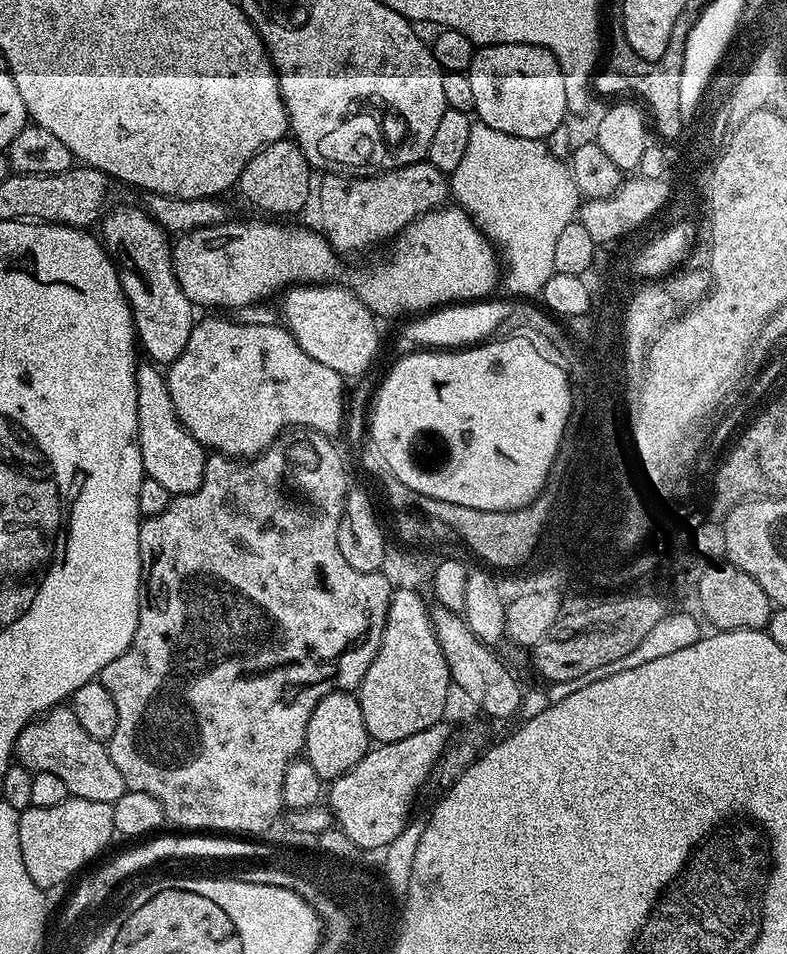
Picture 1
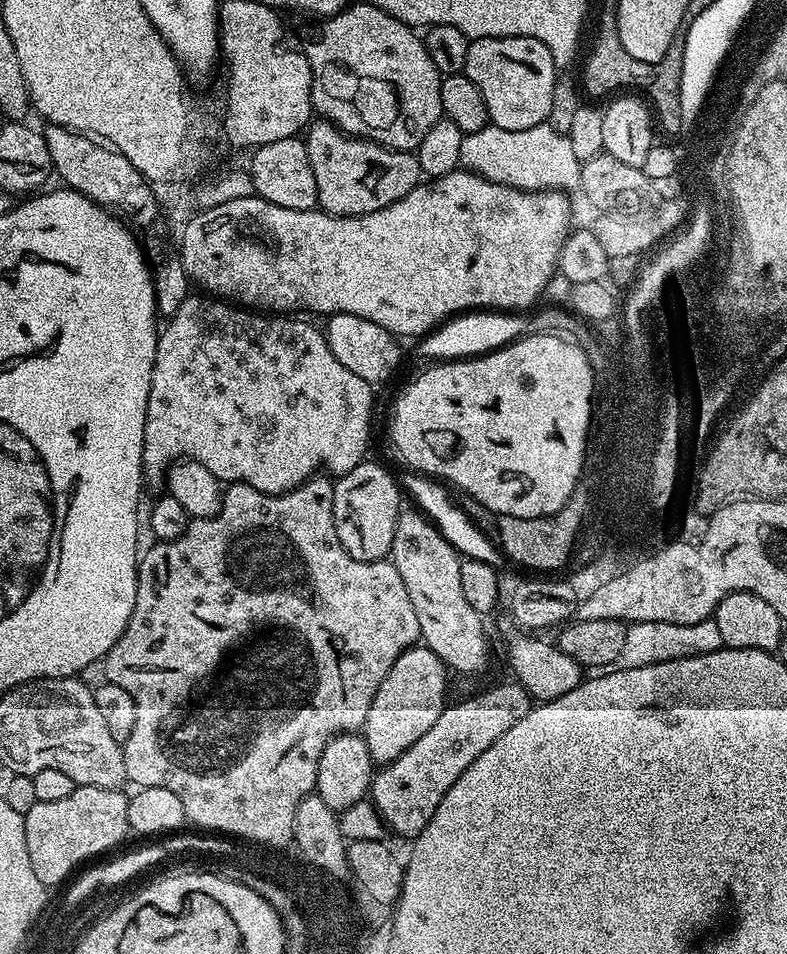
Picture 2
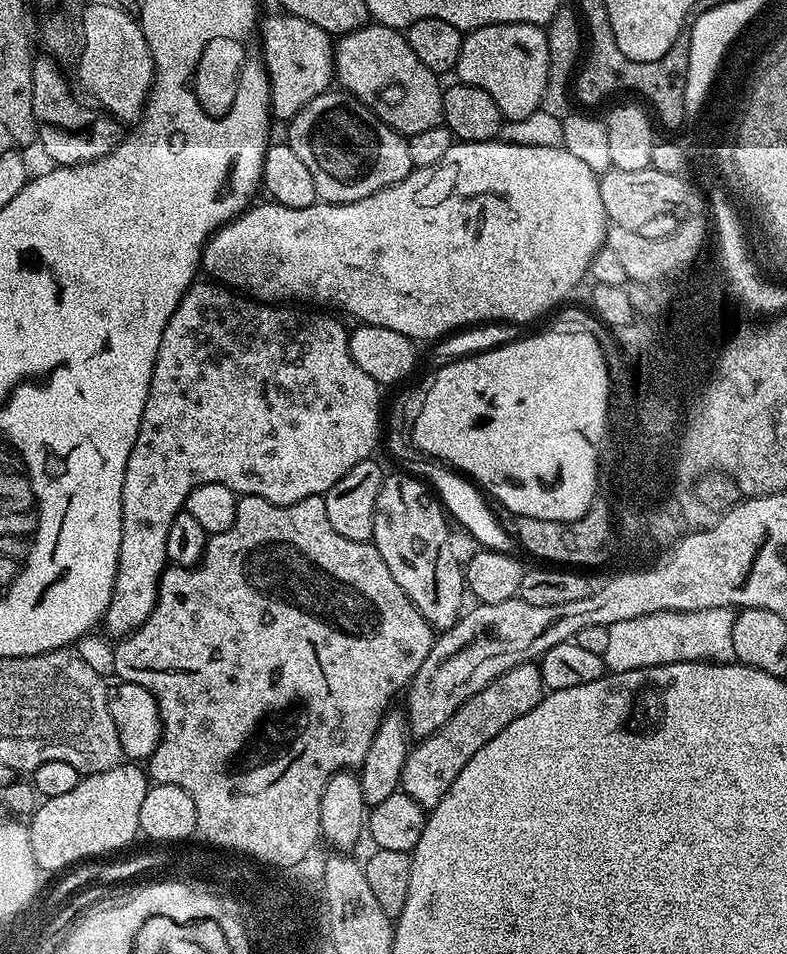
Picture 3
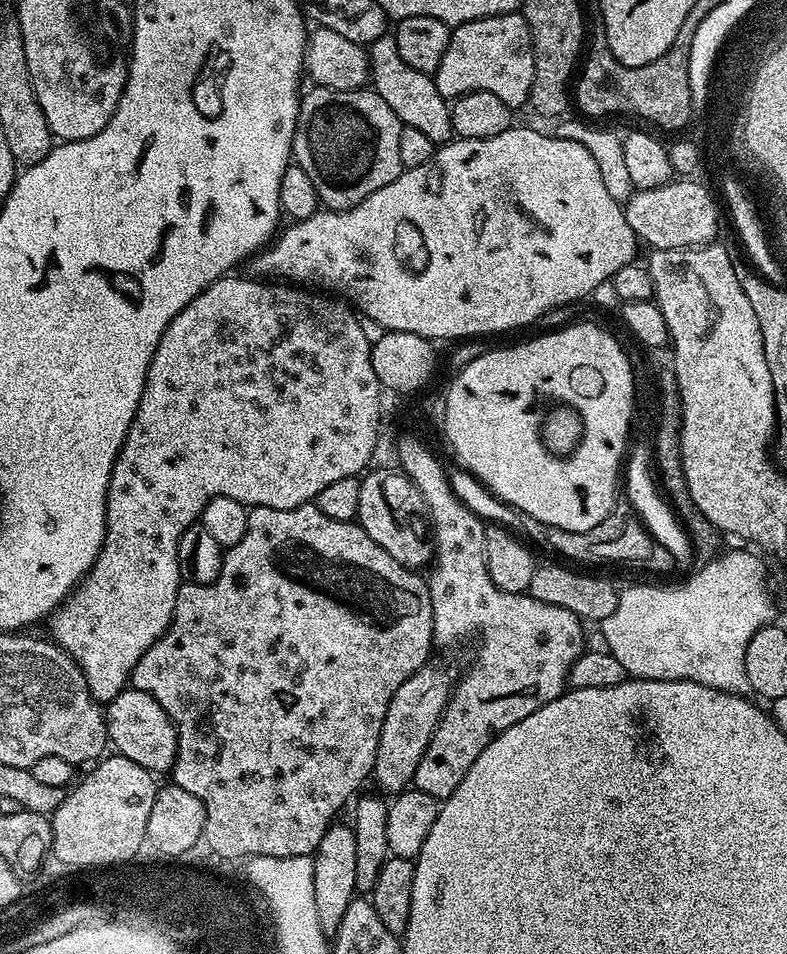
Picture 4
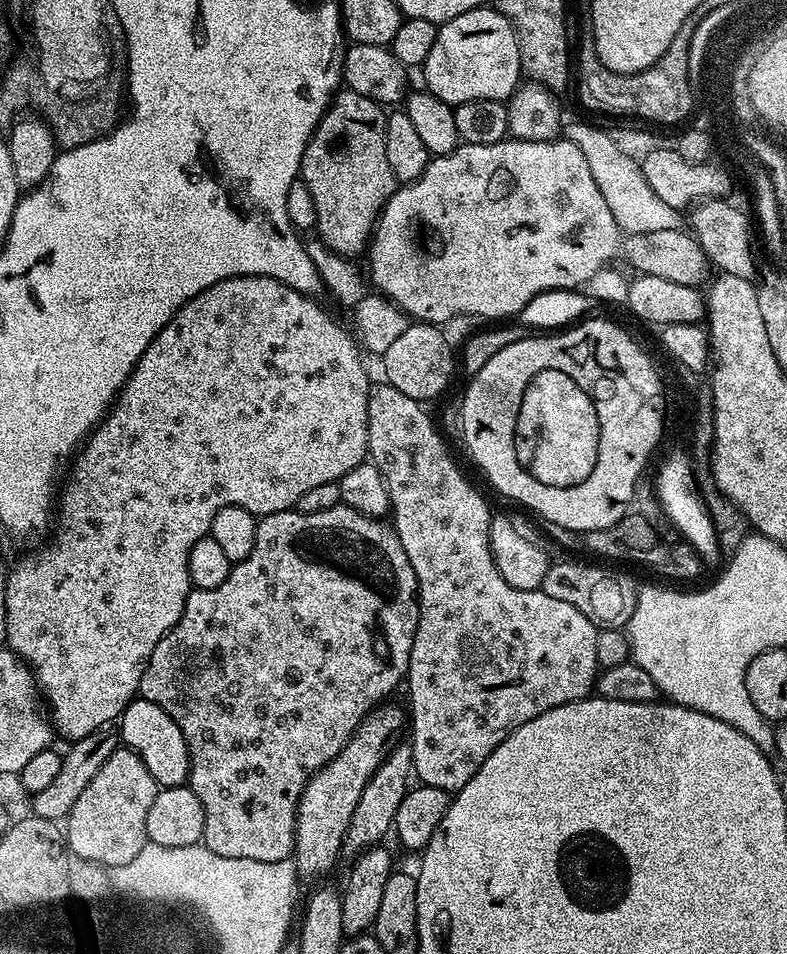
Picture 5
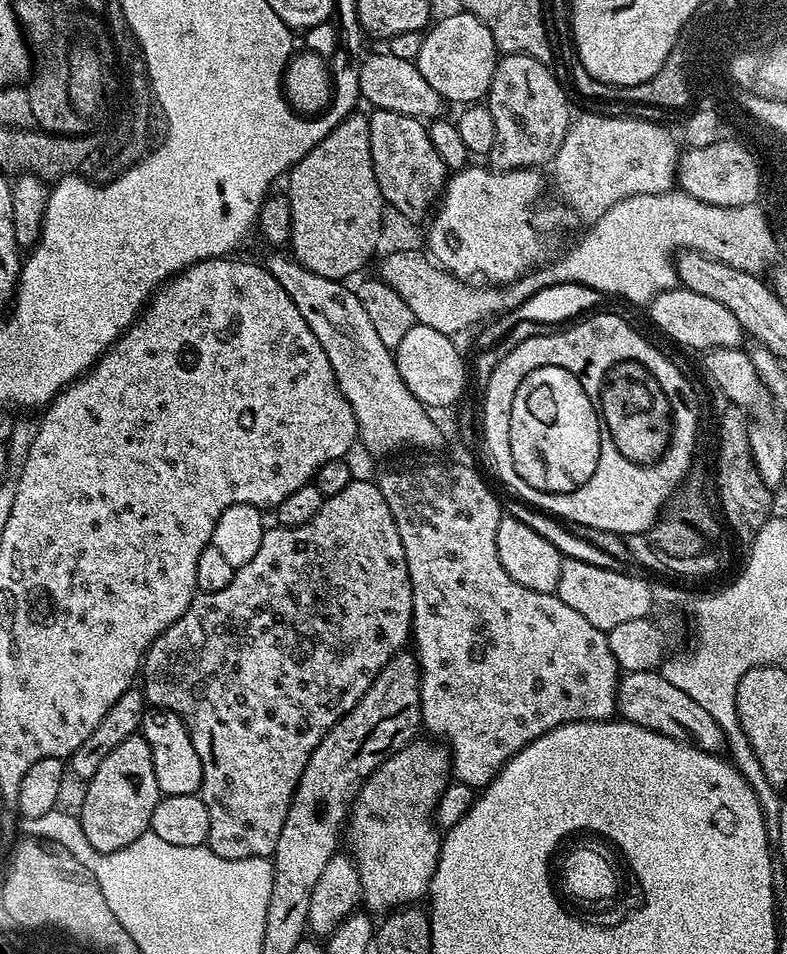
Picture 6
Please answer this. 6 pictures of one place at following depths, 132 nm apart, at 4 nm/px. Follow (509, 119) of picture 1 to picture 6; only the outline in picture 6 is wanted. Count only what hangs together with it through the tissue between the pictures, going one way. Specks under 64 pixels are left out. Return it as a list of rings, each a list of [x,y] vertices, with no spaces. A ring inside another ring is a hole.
[[[463,10],[439,20],[424,32],[422,51],[414,61],[416,68],[446,102],[475,105],[487,97],[494,78],[498,59],[494,34],[490,34],[486,22]]]

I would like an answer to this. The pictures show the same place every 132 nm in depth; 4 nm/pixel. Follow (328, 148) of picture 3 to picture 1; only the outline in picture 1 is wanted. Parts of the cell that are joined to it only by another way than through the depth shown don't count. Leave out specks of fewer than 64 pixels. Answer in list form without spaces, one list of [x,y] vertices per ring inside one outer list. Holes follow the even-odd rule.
[[[421,162],[419,164],[407,164],[401,168],[393,168],[391,170],[381,171],[379,174],[324,174],[332,176],[319,177],[318,180],[318,196],[320,192],[320,220],[324,223],[322,235],[333,248],[336,249],[337,253],[344,254],[344,252],[364,252],[367,248],[372,248],[375,244],[380,244],[391,241],[393,238],[400,235],[404,231],[406,226],[410,226],[414,223],[417,218],[423,216],[426,212],[434,212],[437,208],[441,207],[445,203],[444,199],[449,199],[450,196],[450,180],[449,177],[442,170],[438,170],[430,163]]]

